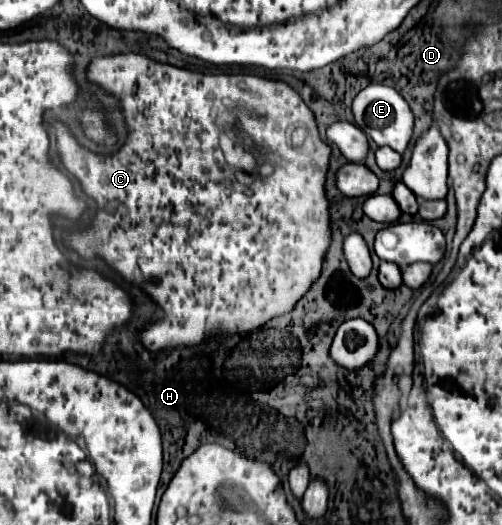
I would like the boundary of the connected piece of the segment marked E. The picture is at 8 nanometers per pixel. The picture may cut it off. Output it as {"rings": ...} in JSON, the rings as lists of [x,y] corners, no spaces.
{"rings":[[[370,85],[358,93],[358,97],[352,103],[352,113],[356,119],[356,125],[378,145],[388,145],[398,153],[404,153],[414,129],[414,113],[404,101],[402,95],[396,93],[396,89],[386,85]]]}

